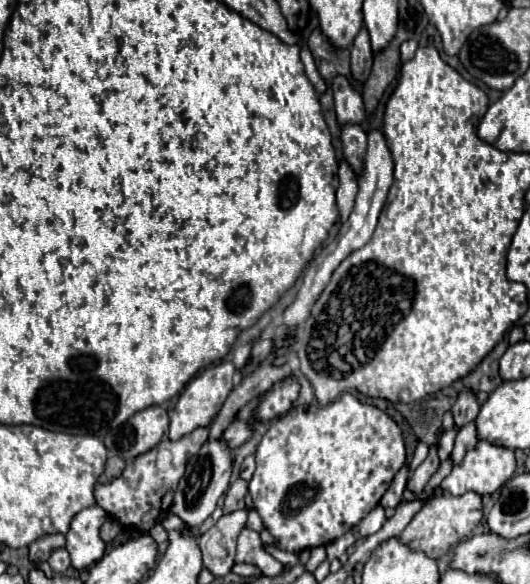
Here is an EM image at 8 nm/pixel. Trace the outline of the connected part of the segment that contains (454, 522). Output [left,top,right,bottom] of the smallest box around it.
[399,492,483,560]

